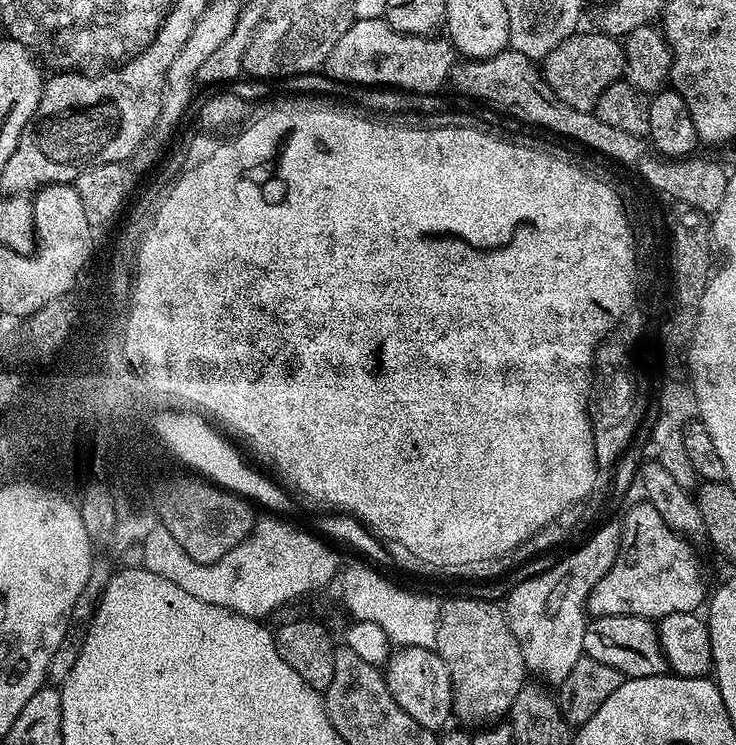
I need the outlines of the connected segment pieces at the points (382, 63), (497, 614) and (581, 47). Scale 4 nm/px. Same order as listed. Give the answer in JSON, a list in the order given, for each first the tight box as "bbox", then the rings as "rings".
[{"bbox":[326,18,458,94],"rings":[[[374,18],[355,20],[350,26],[350,30],[346,30],[346,34],[342,34],[342,38],[338,38],[338,46],[334,46],[334,54],[330,54],[326,65],[326,72],[333,80],[339,80],[349,86],[383,86],[385,88],[394,88],[401,92],[430,92],[436,94],[441,91],[440,87],[442,87],[447,80],[449,83],[450,77],[453,75],[458,63],[458,52],[456,48],[453,47],[451,40],[448,38],[439,40],[438,37],[439,35],[436,34],[431,36],[412,36],[410,33],[399,32],[398,30],[394,30],[394,26],[390,26],[387,19],[384,18],[379,20],[375,20]]]},{"bbox":[435,600,526,726],"rings":[[[452,600],[440,610],[440,625],[437,630],[435,655],[446,662],[452,679],[452,711],[455,719],[464,724],[488,726],[501,718],[507,717],[518,690],[526,682],[526,669],[522,650],[508,625],[508,618],[503,607],[491,604],[488,600]]]},{"bbox":[542,30,625,111],"rings":[[[577,30],[567,36],[557,48],[542,61],[545,82],[566,102],[566,106],[574,106],[574,110],[593,111],[602,98],[602,90],[625,75],[624,45],[617,37],[608,36],[605,32],[593,30],[584,32]]]}]

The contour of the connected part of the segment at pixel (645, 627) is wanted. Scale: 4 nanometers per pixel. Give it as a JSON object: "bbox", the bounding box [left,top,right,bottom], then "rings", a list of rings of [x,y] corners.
{"bbox":[584,616,669,678],"rings":[[[598,616],[595,617],[589,623],[586,634],[584,635],[584,655],[594,658],[598,662],[606,662],[606,666],[614,666],[614,670],[618,670],[625,678],[631,678],[633,676],[662,676],[669,671],[668,663],[666,658],[662,654],[662,646],[660,645],[660,639],[656,633],[657,625],[653,623],[651,619],[642,616]]]}

